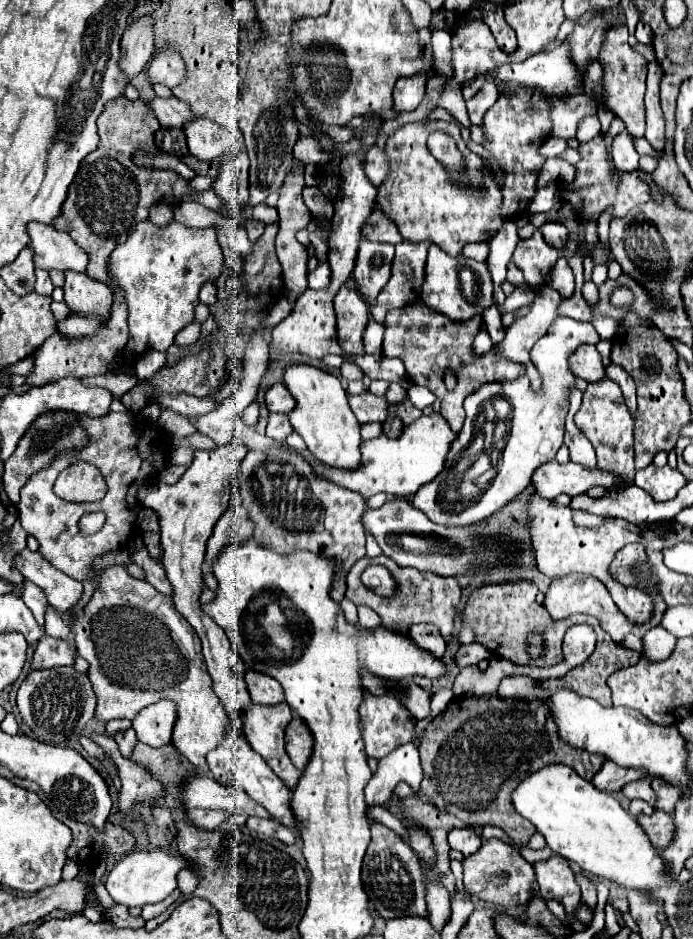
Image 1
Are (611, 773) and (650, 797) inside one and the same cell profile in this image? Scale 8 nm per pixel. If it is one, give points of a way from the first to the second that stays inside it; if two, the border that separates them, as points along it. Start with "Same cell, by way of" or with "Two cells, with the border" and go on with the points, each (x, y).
Two cells, with the border (621, 793), (622, 788), (626, 784), (635, 782), (636, 780), (643, 780), (649, 778)

